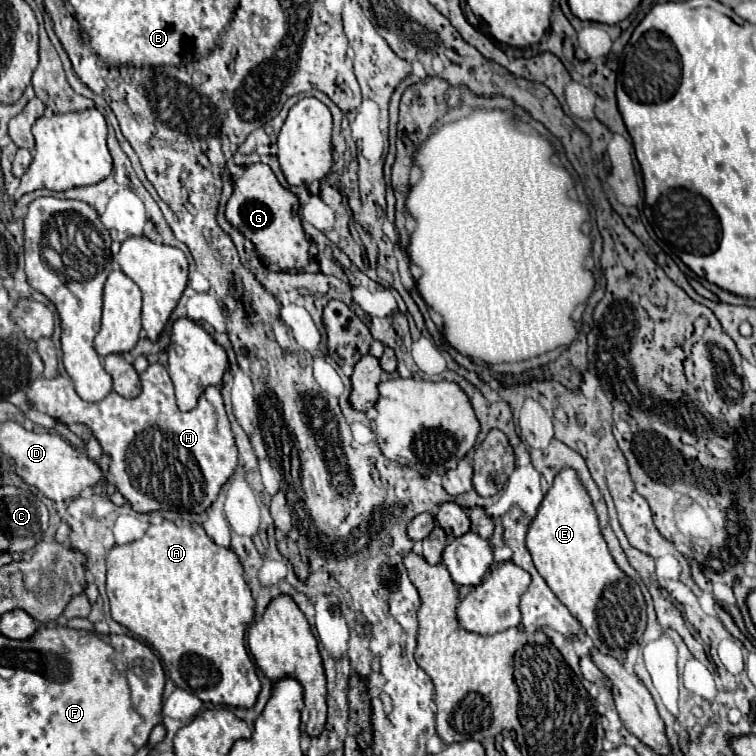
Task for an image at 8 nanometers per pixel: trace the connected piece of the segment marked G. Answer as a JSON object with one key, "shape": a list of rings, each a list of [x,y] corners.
{"shape":[[[256,163],[248,165],[244,175],[234,183],[234,193],[226,205],[226,217],[246,239],[254,243],[260,257],[278,265],[282,271],[300,271],[310,263],[310,241],[306,239],[302,221],[294,207],[298,207],[298,197],[278,183],[268,165]]]}

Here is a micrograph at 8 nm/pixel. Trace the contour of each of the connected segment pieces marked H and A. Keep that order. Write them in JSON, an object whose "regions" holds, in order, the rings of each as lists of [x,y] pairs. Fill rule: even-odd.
{"regions":[[[[156,363],[150,365],[142,375],[142,393],[134,399],[126,399],[118,393],[110,393],[100,403],[86,403],[74,391],[72,379],[68,375],[44,377],[40,375],[32,385],[28,385],[28,407],[48,413],[60,423],[84,423],[94,431],[94,437],[100,441],[104,453],[112,457],[108,469],[108,483],[114,483],[118,491],[128,499],[134,511],[138,513],[152,513],[152,511],[186,511],[186,513],[202,513],[206,511],[218,497],[222,485],[230,479],[230,475],[238,467],[238,453],[234,435],[230,429],[230,421],[224,411],[220,387],[206,387],[198,399],[198,405],[190,411],[180,411],[174,397],[174,387],[168,377],[164,365]]],[[[172,521],[152,523],[146,535],[128,545],[114,547],[106,557],[106,591],[112,619],[148,641],[162,657],[170,679],[202,701],[214,705],[252,707],[260,693],[256,667],[250,663],[244,633],[254,617],[254,599],[242,577],[240,559],[232,549],[216,545],[202,525],[176,525]]]]}

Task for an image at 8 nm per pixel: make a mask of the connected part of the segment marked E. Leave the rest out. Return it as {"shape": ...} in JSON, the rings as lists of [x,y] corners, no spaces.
{"shape":[[[564,467],[554,477],[552,487],[530,523],[526,545],[538,573],[578,619],[596,649],[614,659],[624,659],[626,645],[644,633],[646,601],[640,585],[632,581],[610,555],[600,533],[592,499],[572,467]]]}

